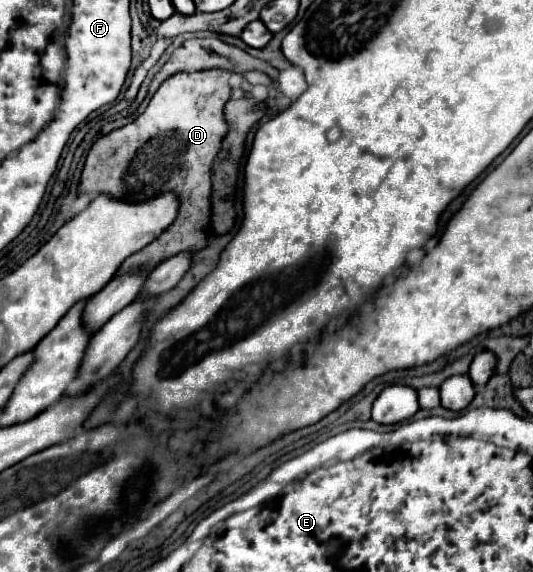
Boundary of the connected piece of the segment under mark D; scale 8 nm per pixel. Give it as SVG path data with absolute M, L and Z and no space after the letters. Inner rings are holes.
M228 70L180 72L170 76L152 96L144 114L134 122L108 134L110 144L88 152L80 176L80 194L106 194L120 202L146 202L162 192L176 192L180 206L176 220L138 254L128 256L116 276L132 270L148 272L160 262L184 252L198 252L208 246L210 224L210 166L220 150L226 134L222 116L224 104L230 100Z

